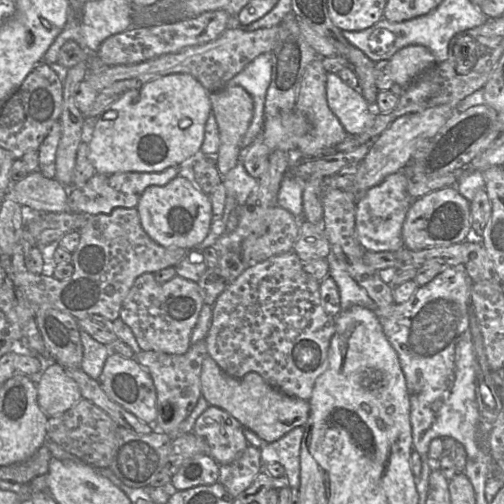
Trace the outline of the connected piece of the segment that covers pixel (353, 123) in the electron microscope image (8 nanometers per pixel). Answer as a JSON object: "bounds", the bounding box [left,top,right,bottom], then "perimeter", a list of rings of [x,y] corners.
{"bounds":[326,73,375,137],"perimeter":[[[327,73],[326,96],[330,110],[348,137],[358,136],[370,128],[375,114],[370,112],[363,95],[347,86],[337,74]]]}

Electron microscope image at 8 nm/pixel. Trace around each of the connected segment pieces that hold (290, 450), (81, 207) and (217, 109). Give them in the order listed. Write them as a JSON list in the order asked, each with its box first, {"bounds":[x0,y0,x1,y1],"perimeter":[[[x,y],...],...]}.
[{"bounds":[261,426,304,490],"perimeter":[[[299,426],[261,449],[263,465],[269,463],[282,465],[289,486],[296,490],[300,485],[300,449],[303,435],[304,427]]]},{"bounds":[68,165,179,215],"perimeter":[[[179,165],[160,172],[118,172],[95,174],[80,187],[70,188],[68,208],[71,212],[91,215],[108,214],[115,208],[136,208],[139,199],[149,186],[163,186],[179,174]]]},{"bounds":[210,84,254,176],"perimeter":[[[232,84],[210,92],[210,101],[220,138],[215,160],[224,176],[237,164],[240,142],[251,123],[254,104],[244,88]]]}]

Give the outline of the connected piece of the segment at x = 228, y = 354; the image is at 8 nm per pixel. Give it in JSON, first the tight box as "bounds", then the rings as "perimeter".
{"bounds":[205,252,335,401],"perimeter":[[[293,252],[276,255],[245,269],[225,290],[218,296],[212,305],[212,317],[209,330],[205,337],[208,355],[213,358],[220,368],[229,376],[241,378],[249,372],[256,372],[272,387],[280,392],[309,401],[317,378],[325,372],[328,367],[328,351],[331,338],[335,332],[335,317],[329,315],[321,302],[320,281],[316,280],[303,269],[303,262]]]}

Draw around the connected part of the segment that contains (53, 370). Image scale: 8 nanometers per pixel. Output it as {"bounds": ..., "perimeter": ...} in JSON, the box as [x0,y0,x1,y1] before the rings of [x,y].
{"bounds":[36,363,83,418],"perimeter":[[[57,363],[42,372],[36,388],[39,407],[49,418],[64,413],[83,399],[78,384]]]}

